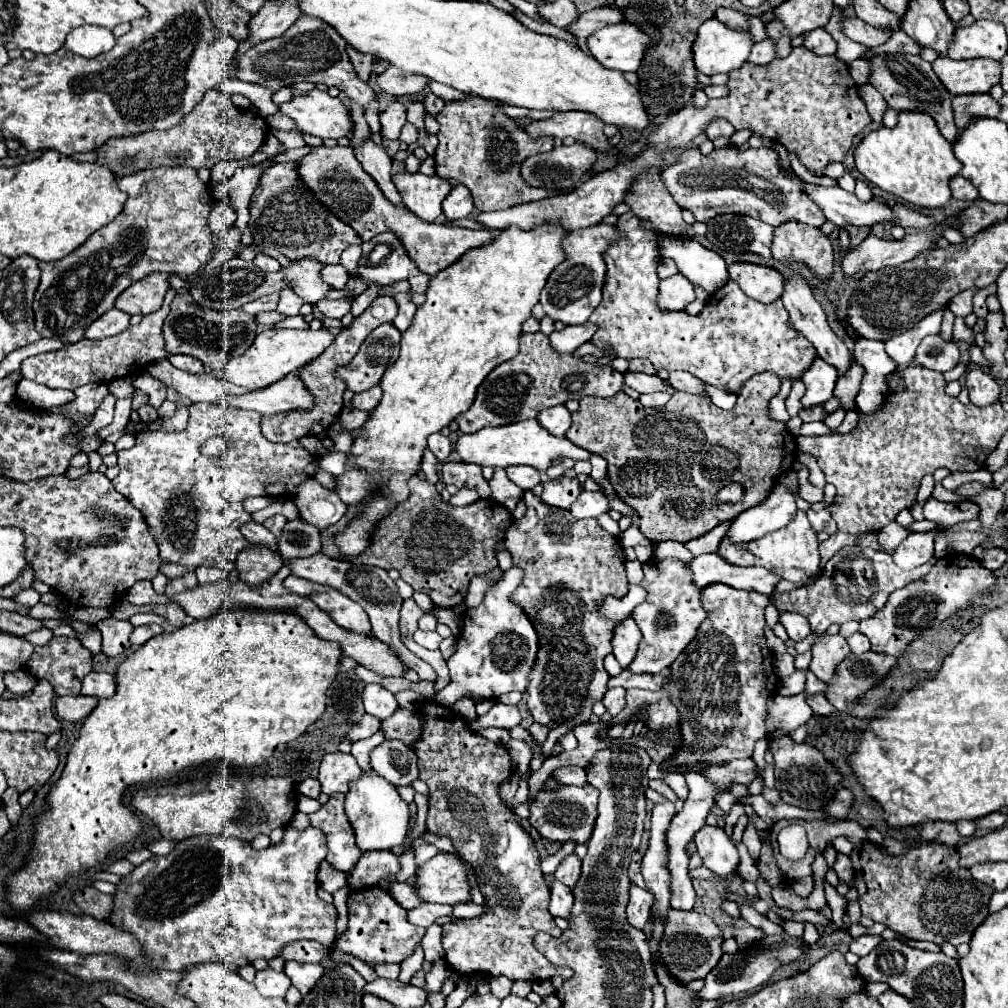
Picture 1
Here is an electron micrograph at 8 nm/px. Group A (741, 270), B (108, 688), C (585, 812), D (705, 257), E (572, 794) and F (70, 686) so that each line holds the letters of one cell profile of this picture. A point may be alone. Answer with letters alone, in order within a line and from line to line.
A
B
C E
D
F

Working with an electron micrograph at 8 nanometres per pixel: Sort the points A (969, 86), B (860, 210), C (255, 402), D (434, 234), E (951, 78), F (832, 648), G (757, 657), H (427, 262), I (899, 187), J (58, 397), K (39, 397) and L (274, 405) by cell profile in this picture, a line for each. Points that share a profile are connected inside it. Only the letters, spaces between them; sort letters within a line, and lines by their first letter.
A E
B
C L
D H
F
G
I
J K

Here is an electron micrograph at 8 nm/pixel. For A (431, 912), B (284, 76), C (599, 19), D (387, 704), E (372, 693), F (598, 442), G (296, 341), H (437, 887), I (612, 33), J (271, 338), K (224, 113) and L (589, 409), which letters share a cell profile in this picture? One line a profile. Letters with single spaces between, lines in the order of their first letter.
A
B
C
D E
F L
G J
H
I
K

